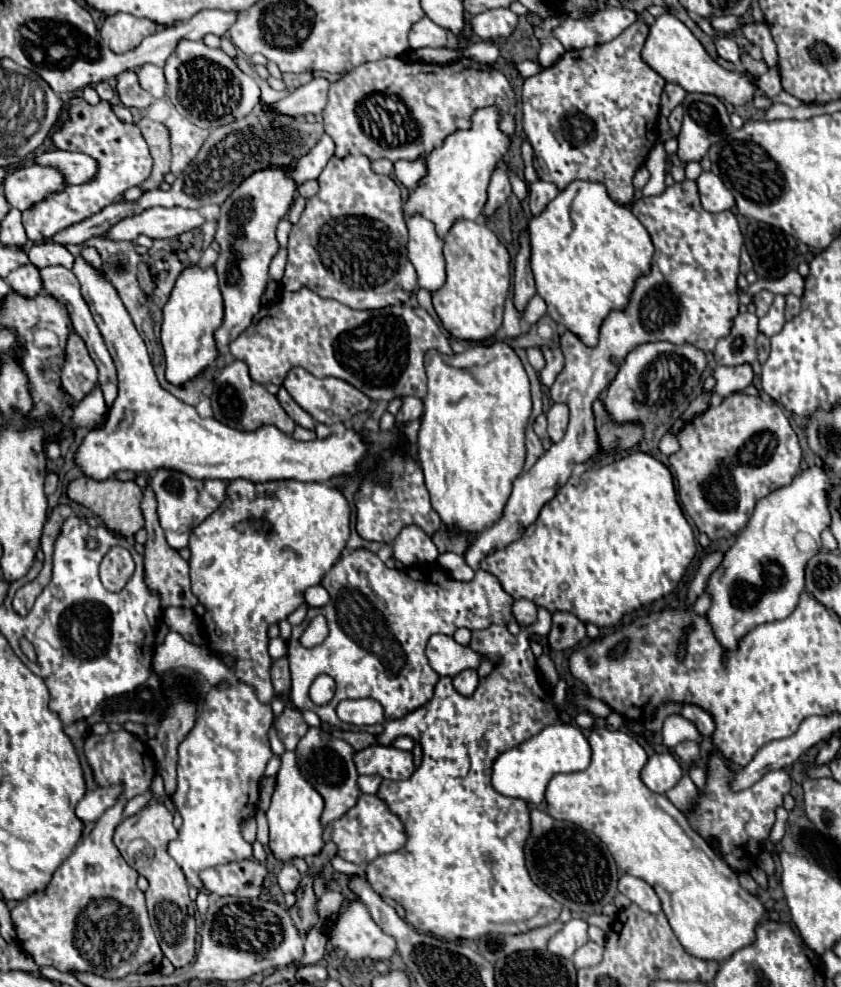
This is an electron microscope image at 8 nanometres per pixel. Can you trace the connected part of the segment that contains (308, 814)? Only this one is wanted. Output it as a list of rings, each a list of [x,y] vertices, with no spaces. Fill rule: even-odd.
[[[285,750],[281,756],[281,770],[277,774],[277,788],[271,798],[271,806],[267,810],[269,820],[269,850],[273,856],[287,864],[293,858],[307,858],[315,856],[323,848],[323,826],[321,826],[321,812],[323,812],[323,798],[297,774],[297,756],[291,750]]]

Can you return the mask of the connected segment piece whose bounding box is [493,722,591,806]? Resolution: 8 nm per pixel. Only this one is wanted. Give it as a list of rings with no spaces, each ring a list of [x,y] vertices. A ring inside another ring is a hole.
[[[551,724],[543,728],[537,736],[529,738],[521,746],[503,752],[493,764],[493,788],[509,798],[521,798],[539,806],[545,798],[547,784],[553,774],[559,772],[581,772],[591,764],[591,748],[587,738],[577,726],[571,724]]]

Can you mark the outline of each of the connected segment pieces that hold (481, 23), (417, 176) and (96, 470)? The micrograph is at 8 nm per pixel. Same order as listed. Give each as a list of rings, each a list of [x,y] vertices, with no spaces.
[[[493,8],[485,10],[483,14],[477,14],[471,18],[471,26],[475,34],[483,40],[499,40],[509,38],[517,28],[519,16],[511,12],[509,8]]]
[[[397,160],[395,162],[395,178],[403,186],[407,186],[407,190],[415,190],[423,176],[425,176],[425,162],[423,160],[415,160],[415,162]]]
[[[75,256],[73,274],[81,284],[81,294],[91,308],[101,336],[105,338],[119,376],[119,396],[113,404],[113,410],[109,410],[101,428],[85,434],[73,456],[83,476],[91,480],[107,480],[121,470],[149,474],[159,468],[169,468],[183,472],[193,480],[219,478],[231,482],[245,478],[251,482],[325,482],[353,472],[365,456],[367,446],[361,434],[353,428],[349,428],[343,436],[331,434],[325,440],[299,442],[289,434],[281,434],[281,430],[275,426],[261,426],[253,432],[241,432],[215,418],[199,418],[193,406],[177,400],[159,386],[145,342],[105,274],[93,268],[81,256]]]

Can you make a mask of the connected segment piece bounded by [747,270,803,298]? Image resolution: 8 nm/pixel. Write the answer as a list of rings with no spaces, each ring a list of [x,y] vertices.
[[[789,270],[779,280],[757,280],[755,284],[749,286],[747,294],[753,296],[759,290],[771,290],[773,294],[783,294],[783,296],[795,294],[795,296],[801,298],[803,296],[803,278],[801,278],[801,274],[797,270]]]

